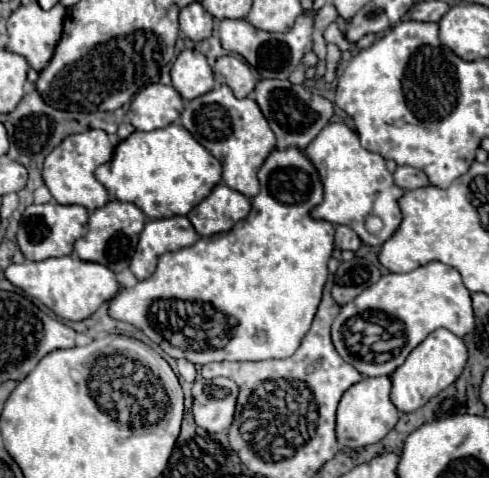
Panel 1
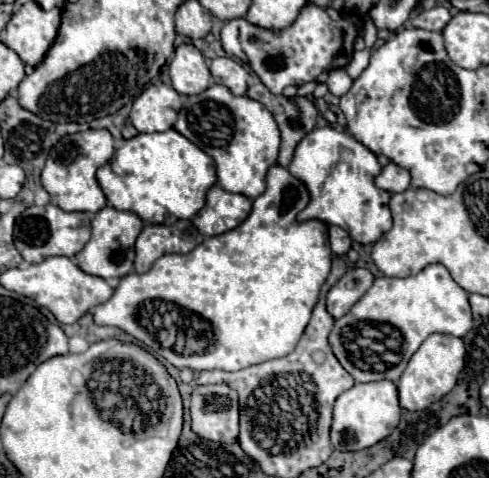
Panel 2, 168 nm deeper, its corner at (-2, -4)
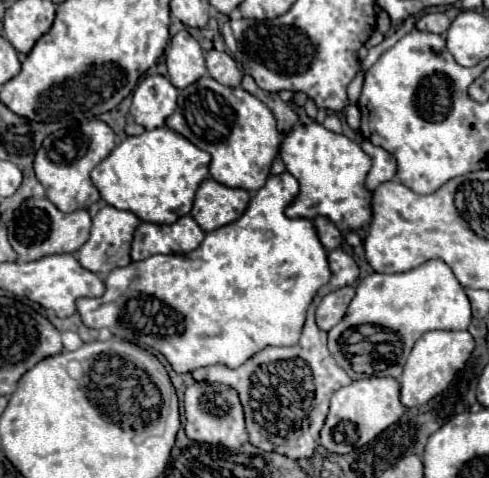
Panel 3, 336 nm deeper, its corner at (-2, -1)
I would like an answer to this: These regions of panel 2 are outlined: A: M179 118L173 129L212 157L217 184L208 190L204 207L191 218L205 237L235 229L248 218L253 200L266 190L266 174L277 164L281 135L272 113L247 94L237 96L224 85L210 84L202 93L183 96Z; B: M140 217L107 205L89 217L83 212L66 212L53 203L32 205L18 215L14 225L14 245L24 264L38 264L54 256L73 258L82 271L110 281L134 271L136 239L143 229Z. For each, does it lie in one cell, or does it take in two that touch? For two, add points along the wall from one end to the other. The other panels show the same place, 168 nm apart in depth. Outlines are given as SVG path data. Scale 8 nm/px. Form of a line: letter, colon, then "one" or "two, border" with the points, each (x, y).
A: two, border (217, 184), (231, 192), (245, 194), (252, 200)
B: two, border (90, 217), (89, 237), (74, 257)

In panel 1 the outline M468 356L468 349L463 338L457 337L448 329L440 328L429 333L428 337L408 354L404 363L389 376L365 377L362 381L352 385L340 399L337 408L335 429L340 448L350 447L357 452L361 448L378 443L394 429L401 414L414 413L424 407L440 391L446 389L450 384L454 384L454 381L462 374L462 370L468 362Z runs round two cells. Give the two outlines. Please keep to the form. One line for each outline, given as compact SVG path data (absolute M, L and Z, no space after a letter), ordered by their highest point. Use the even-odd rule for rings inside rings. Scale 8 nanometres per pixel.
M436 329L408 354L404 363L389 375L392 404L401 414L414 413L424 407L432 397L458 379L468 362L468 349L463 338L448 329Z
M389 376L365 377L344 393L336 414L336 435L340 448L350 447L354 452L378 443L394 429L401 413L392 404Z

